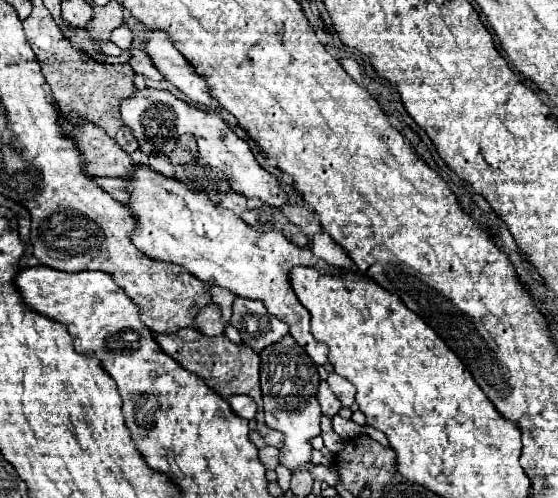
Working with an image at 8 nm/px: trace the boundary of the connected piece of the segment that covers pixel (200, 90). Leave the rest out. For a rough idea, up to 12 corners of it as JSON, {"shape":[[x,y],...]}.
{"shape":[[151,31],[145,51],[165,79],[207,109],[219,109],[207,79]]}

